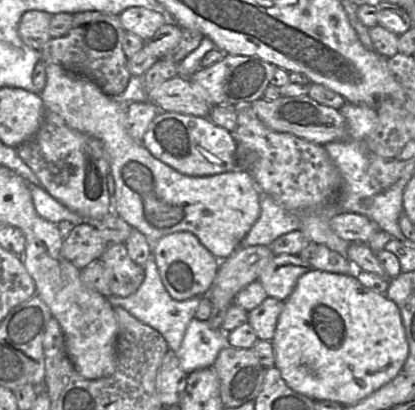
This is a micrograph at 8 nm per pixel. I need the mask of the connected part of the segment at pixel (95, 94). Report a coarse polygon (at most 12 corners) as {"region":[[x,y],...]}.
{"region":[[46,64],[45,110],[103,145],[112,212],[151,244],[219,260],[260,215],[250,172],[184,175],[127,131],[127,106]]}

